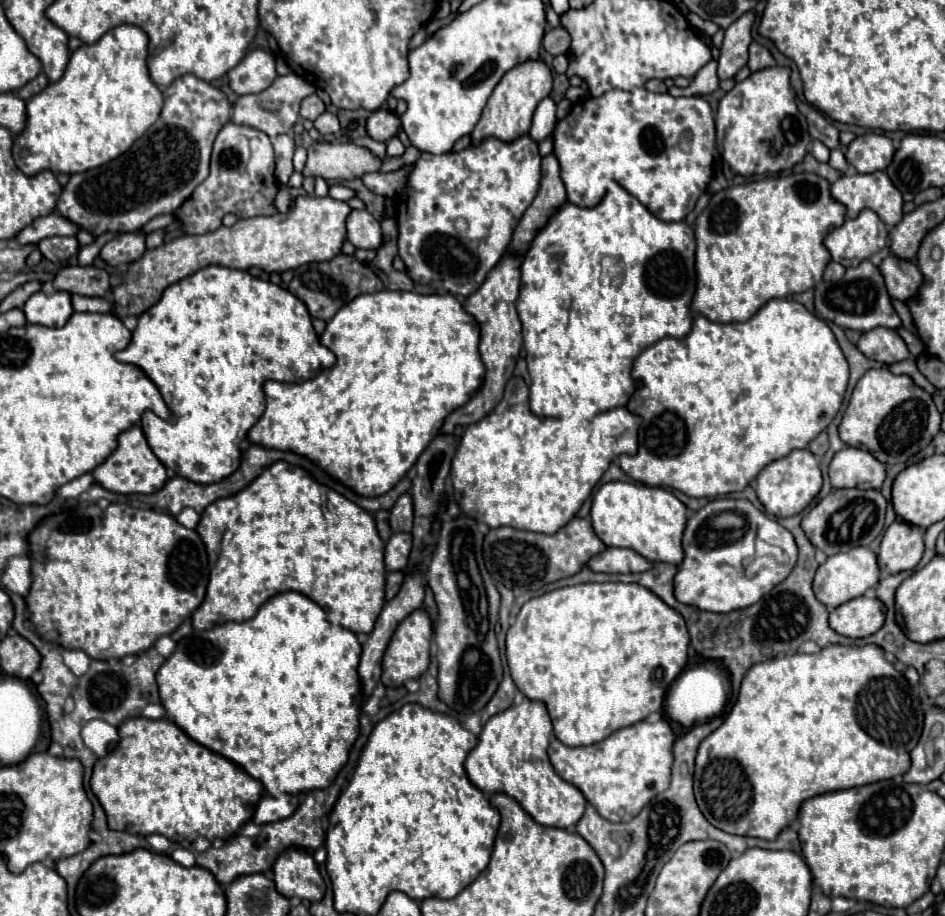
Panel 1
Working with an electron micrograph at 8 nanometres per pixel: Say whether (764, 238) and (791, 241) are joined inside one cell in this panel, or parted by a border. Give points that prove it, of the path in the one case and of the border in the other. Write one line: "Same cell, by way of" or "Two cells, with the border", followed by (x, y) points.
Same cell, by way of (777, 239)

